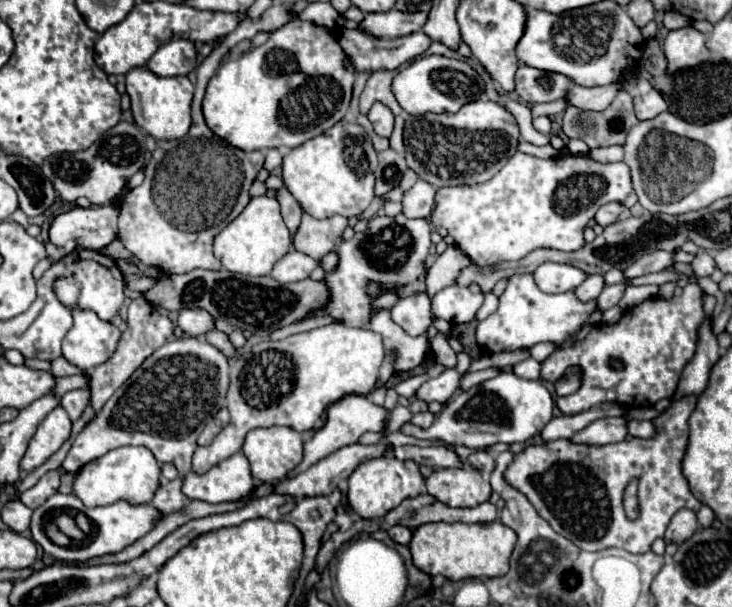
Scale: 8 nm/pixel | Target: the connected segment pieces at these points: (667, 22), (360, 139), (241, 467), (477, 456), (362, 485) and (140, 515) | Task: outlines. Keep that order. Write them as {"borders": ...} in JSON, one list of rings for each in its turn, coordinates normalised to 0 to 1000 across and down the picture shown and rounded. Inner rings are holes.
{"borders":[[[[910,20],[910,26],[907,26],[907,43],[910,43],[913,49],[934,46],[934,43],[940,43],[940,40],[943,40],[943,30],[937,30],[937,26],[929,23],[929,20]]],[[[464,198],[437,224],[399,244],[385,267],[385,297],[413,346],[434,362],[467,353],[473,359],[497,349],[511,326],[514,247],[492,204]]],[[[331,745],[290,768],[281,781],[257,778],[251,784],[249,811],[260,824],[276,824],[287,830],[317,827],[336,817],[347,804],[339,758]]],[[[650,741],[650,745],[645,745],[645,748],[639,751],[639,764],[648,768],[650,774],[661,778],[661,781],[667,781],[667,778],[675,774],[675,755],[672,755],[664,741]]],[[[519,751],[492,764],[475,787],[475,830],[495,853],[525,853],[527,843],[541,837],[552,820],[577,814],[579,787],[571,764],[563,758],[541,758],[536,751]]],[[[77,811],[74,817],[68,817],[57,834],[52,834],[46,840],[46,850],[44,850],[44,863],[41,863],[41,873],[44,873],[44,890],[49,896],[57,900],[57,906],[79,923],[96,923],[96,926],[104,926],[104,923],[120,923],[120,919],[128,919],[128,916],[139,916],[139,913],[156,913],[156,909],[164,909],[167,903],[172,903],[175,896],[180,896],[183,890],[189,890],[191,883],[197,883],[199,876],[205,876],[219,857],[219,843],[208,834],[178,834],[172,827],[156,827],[150,834],[134,834],[134,837],[117,837],[101,814],[82,814]],[[74,840],[107,840],[112,847],[120,850],[120,857],[126,860],[128,873],[126,880],[131,883],[128,893],[112,893],[112,896],[96,896],[93,903],[87,900],[79,900],[74,896],[66,883],[63,883],[63,873],[60,873],[60,850],[66,843],[74,843]]]]}

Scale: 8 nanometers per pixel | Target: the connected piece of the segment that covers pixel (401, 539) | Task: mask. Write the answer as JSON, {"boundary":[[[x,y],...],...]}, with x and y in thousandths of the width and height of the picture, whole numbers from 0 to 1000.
{"boundary":[[[536,867],[536,870],[530,870],[530,880],[544,896],[557,896],[560,886],[563,886],[560,870],[555,870],[555,867]]]}

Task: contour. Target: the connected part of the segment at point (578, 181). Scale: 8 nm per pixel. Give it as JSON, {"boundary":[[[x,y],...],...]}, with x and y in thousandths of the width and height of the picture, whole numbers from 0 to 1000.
{"boundary":[[[705,250],[694,270],[667,300],[642,310],[601,310],[596,316],[596,343],[590,349],[590,369],[609,376],[620,392],[620,402],[650,438],[678,438],[683,432],[702,432],[721,422],[735,409],[754,409],[765,415],[792,412],[798,399],[798,376],[814,346],[828,333],[852,333],[863,316],[861,280],[852,267],[822,270],[806,257],[762,257],[754,264],[738,264],[713,250]]]}

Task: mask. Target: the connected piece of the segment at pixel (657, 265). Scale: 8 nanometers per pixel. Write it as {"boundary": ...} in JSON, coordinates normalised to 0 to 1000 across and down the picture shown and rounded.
{"boundary":[[[891,415],[891,418],[877,422],[863,438],[858,438],[852,445],[852,458],[869,458],[869,455],[880,455],[888,448],[902,448],[913,438],[918,438],[918,418],[915,415]]]}

